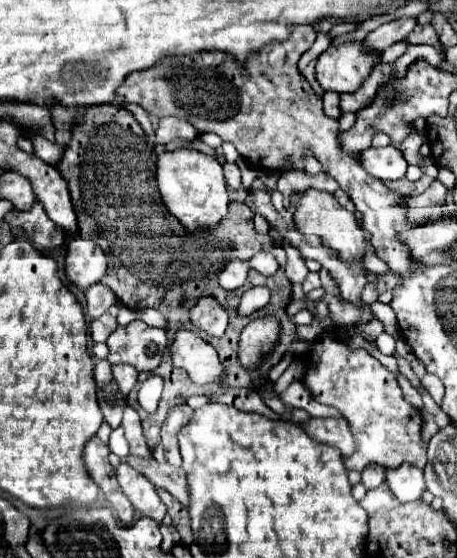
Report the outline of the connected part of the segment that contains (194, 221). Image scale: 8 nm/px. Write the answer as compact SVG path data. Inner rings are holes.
M175 149L159 155L157 159L157 187L165 207L175 215L189 231L199 227L215 227L227 215L227 189L223 179L223 167L217 159L207 157L193 149Z

